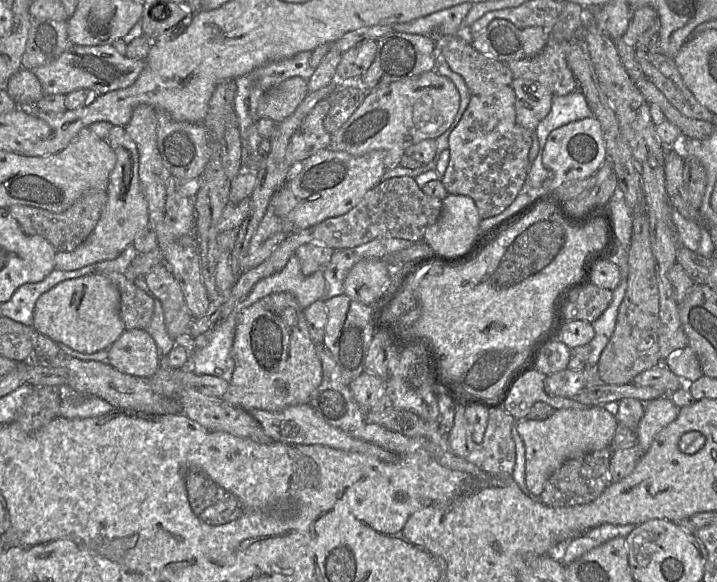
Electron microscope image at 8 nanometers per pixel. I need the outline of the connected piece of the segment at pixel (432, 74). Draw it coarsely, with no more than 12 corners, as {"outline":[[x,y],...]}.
{"outline":[[435,70],[367,92],[331,135],[353,156],[408,147],[452,124],[460,96]]}

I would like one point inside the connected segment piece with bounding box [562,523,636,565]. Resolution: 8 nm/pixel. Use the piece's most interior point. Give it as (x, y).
(594, 537)

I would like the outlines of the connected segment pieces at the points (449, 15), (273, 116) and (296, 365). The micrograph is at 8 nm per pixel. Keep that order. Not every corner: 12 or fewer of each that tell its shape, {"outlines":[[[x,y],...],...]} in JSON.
{"outlines":[[[465,2],[394,24],[394,32],[459,34],[472,8]],[[301,77],[264,93],[257,115],[279,123],[308,93]],[[287,292],[241,311],[221,399],[308,404],[322,364]]]}

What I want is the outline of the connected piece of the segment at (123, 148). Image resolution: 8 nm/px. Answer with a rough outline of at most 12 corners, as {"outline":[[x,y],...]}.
{"outline":[[123,126],[107,142],[117,162],[105,208],[56,270],[115,259],[149,223],[139,153]]}

